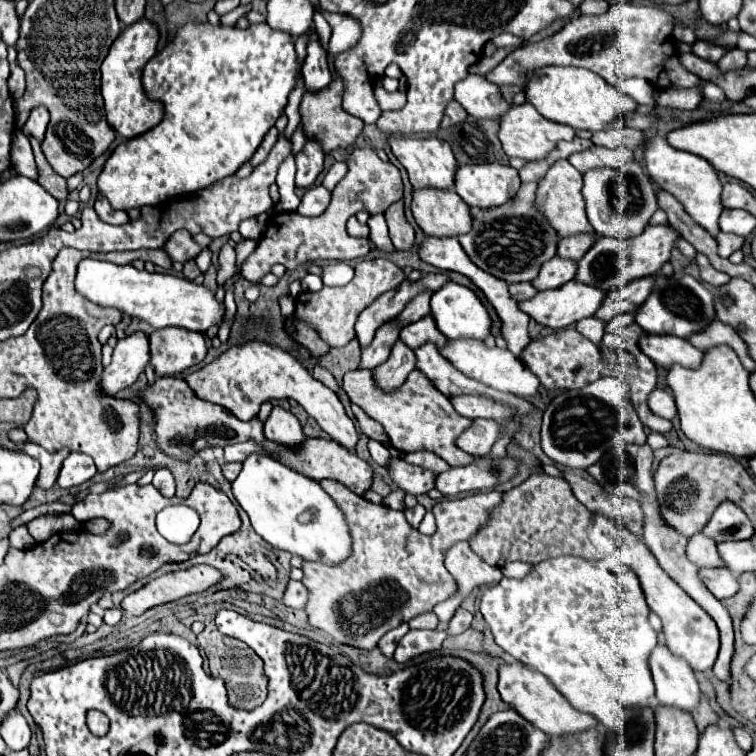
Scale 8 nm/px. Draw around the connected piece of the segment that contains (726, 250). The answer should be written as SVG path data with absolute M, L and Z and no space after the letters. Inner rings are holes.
M719 233L715 237L715 241L719 245L719 255L721 257L729 257L733 251L743 247L743 239L737 237L737 235L731 235L731 233Z

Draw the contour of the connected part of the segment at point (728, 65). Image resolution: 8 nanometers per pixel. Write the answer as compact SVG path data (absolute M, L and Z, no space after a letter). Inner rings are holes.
M733 49L733 51L727 51L723 55L723 59L717 63L717 67L721 71L735 71L735 69L743 69L747 65L747 53L741 51L741 49Z

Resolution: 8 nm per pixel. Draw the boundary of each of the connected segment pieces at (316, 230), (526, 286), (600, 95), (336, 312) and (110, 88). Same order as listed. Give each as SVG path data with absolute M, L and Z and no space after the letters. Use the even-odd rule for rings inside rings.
M361 147L357 153L351 153L349 157L349 173L337 183L333 189L333 199L327 211L319 217L303 217L299 213L273 213L267 221L267 231L261 237L255 251L243 261L241 275L257 283L263 275L269 273L271 265L281 263L287 269L295 269L301 263L307 261L345 261L363 257L369 253L371 243L365 243L365 239L351 237L345 229L345 223L351 215L357 211L367 213L385 213L389 205L399 201L403 197L403 183L399 169L389 163L381 161L377 153L371 147Z
M515 283L515 285L509 285L509 295L515 299L515 301L523 301L523 299L529 299L533 297L537 291L533 289L531 283Z
M543 67L529 73L523 93L527 101L549 121L569 125L573 129L587 129L587 131L601 131L617 119L621 111L633 111L637 103L625 97L619 89L605 83L599 75L591 73L589 69L579 67Z
M361 261L355 267L355 277L347 285L323 287L317 293L303 291L295 299L295 317L317 329L321 339L325 339L331 347L344 346L354 338L354 325L359 314L381 294L403 283L403 279L405 279L403 269L389 261Z
M141 19L135 25L123 29L101 65L101 95L105 101L105 117L107 123L115 129L115 133L125 139L133 139L147 133L149 129L159 125L163 117L163 105L147 99L141 85L141 71L145 63L157 53L157 41L157 27L147 19Z

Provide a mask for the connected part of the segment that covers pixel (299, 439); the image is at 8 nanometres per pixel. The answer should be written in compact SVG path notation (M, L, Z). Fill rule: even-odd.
M273 407L269 419L263 427L263 435L265 435L265 439L275 441L285 449L297 449L307 439L297 417L281 407Z

